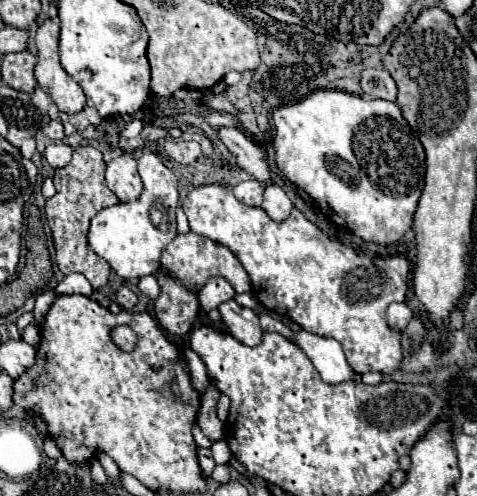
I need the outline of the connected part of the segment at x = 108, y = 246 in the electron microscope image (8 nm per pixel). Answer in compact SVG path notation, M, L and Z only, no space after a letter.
M147 142L143 146L143 156L139 158L139 176L143 180L143 192L135 202L121 202L111 208L103 208L89 226L89 246L91 250L105 258L115 270L115 274L123 280L135 280L141 276L149 276L161 268L161 252L165 246L177 236L175 224L175 208L177 208L177 178L175 174L161 162L159 144Z

